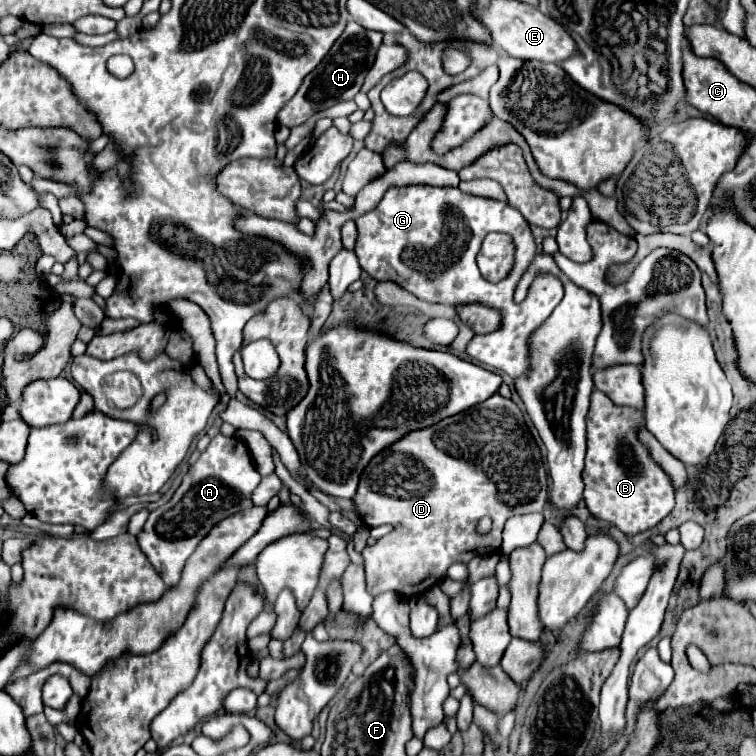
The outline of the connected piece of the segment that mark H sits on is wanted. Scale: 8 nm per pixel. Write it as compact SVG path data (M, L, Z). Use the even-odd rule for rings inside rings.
M350 20L346 30L342 32L342 36L336 40L336 46L332 46L332 50L324 56L320 66L316 66L316 70L312 70L304 78L296 96L280 110L278 122L282 126L294 128L294 126L300 126L310 116L314 116L316 112L320 112L324 108L330 108L330 106L334 106L338 102L344 102L344 100L352 100L360 92L360 88L364 84L364 78L366 78L368 70L372 68L372 62L378 54L382 38L384 38L384 34L366 30L360 24L356 24L354 20Z

